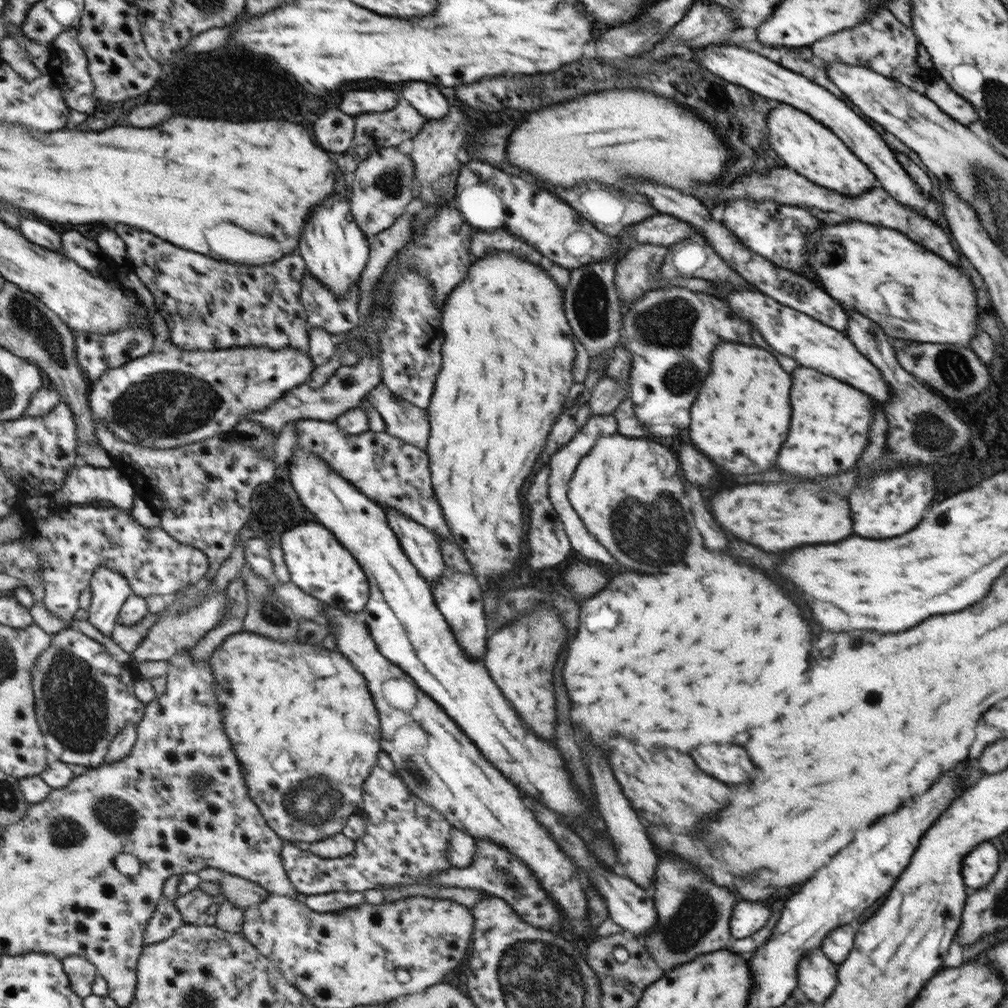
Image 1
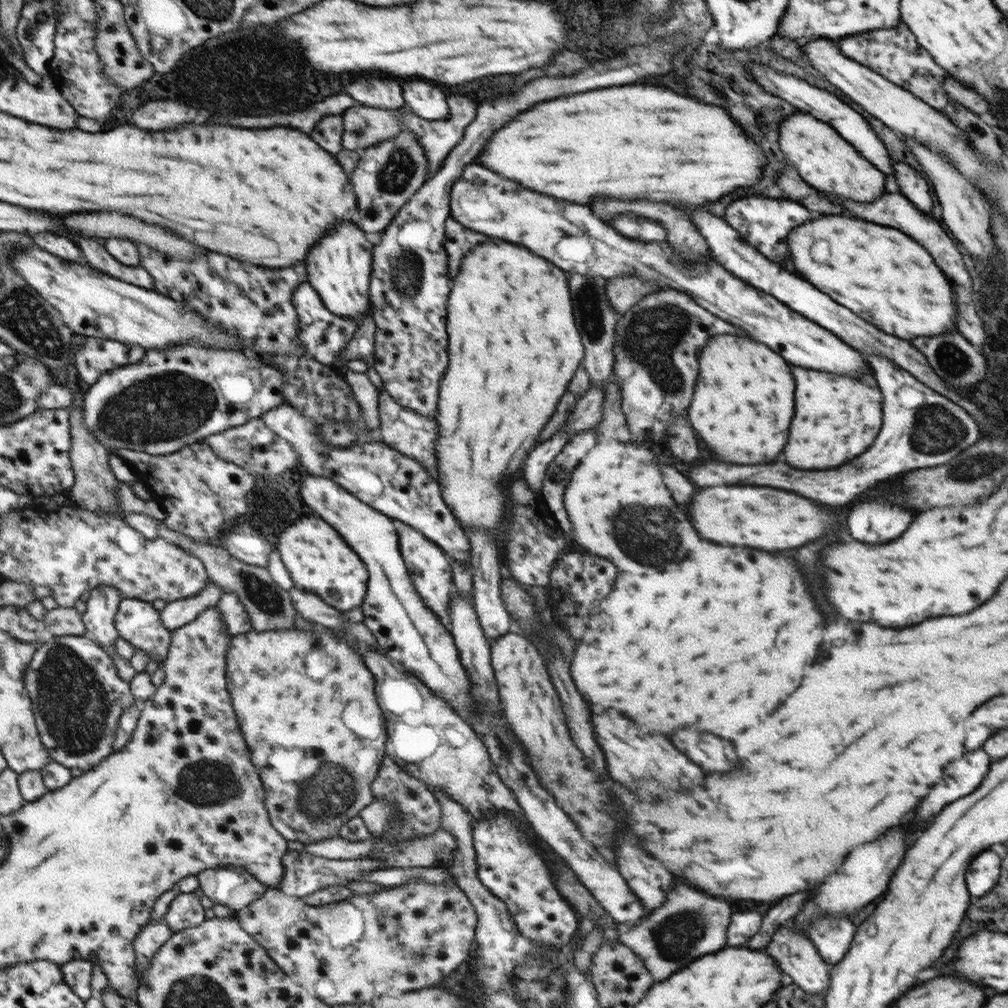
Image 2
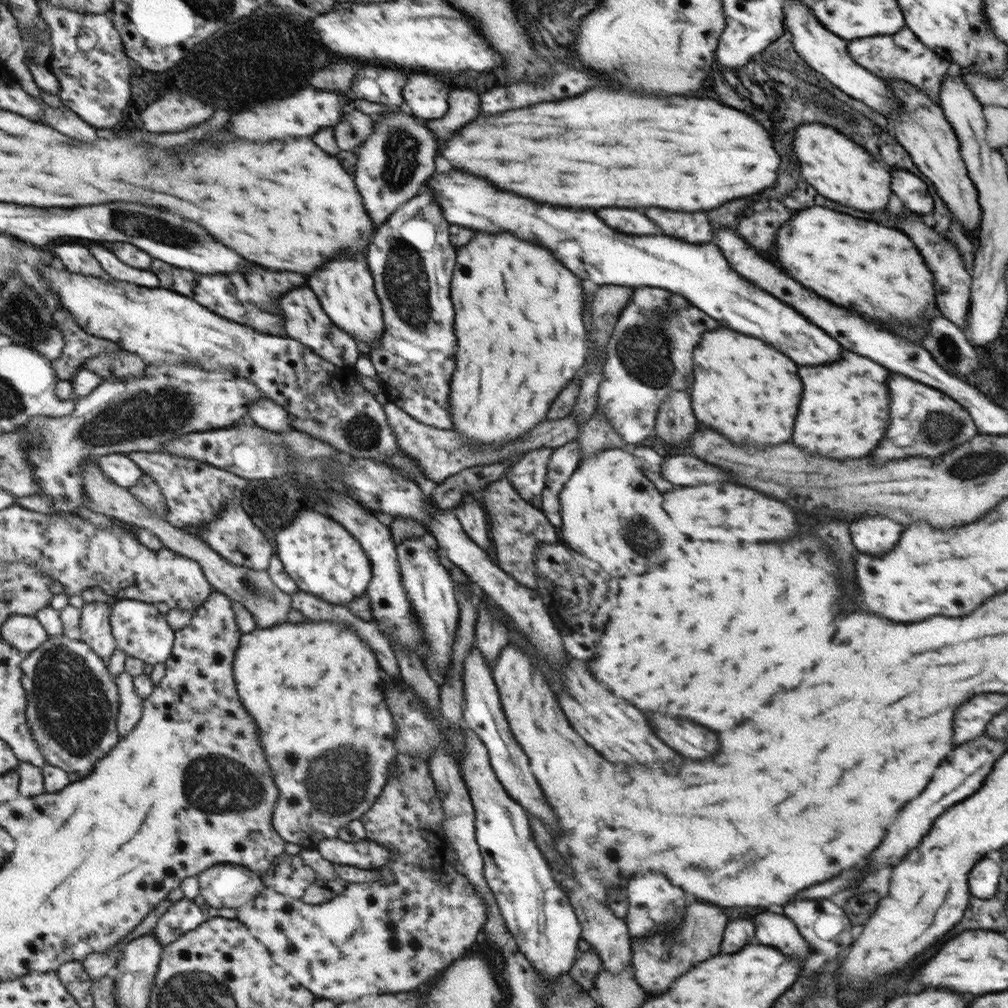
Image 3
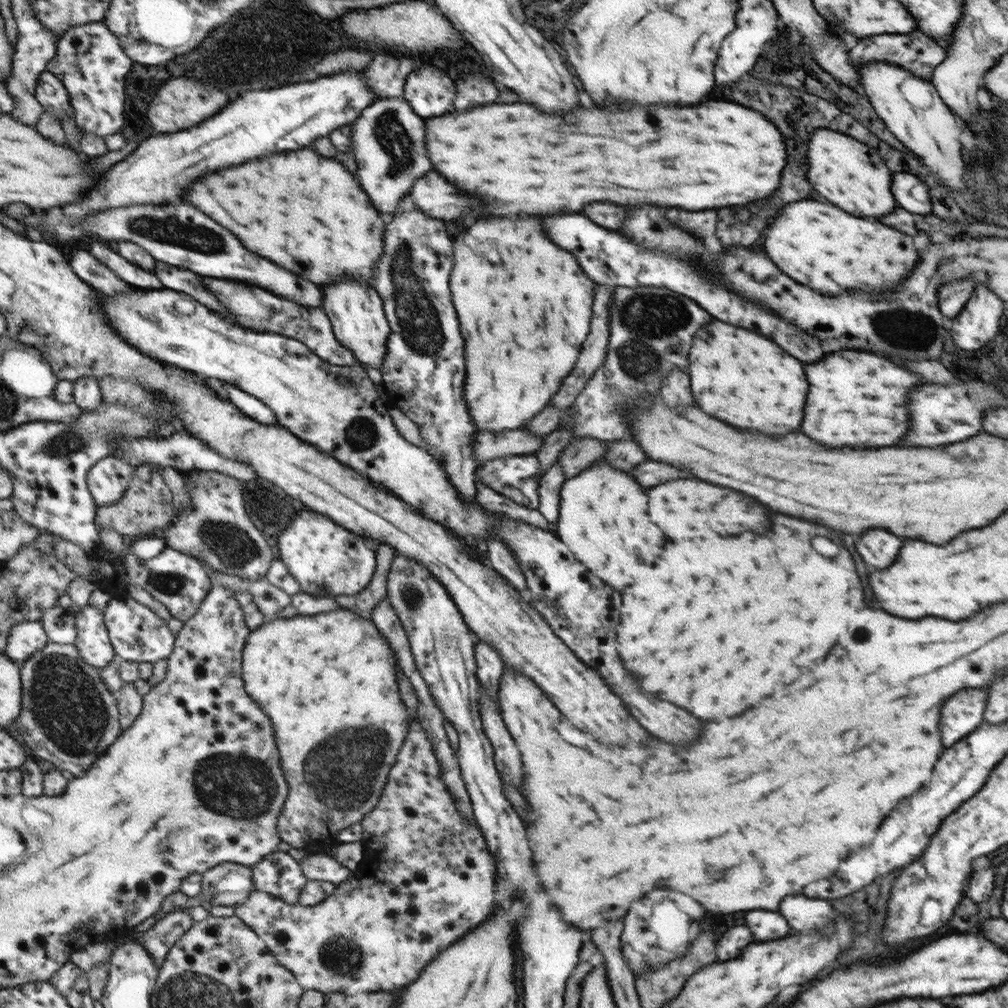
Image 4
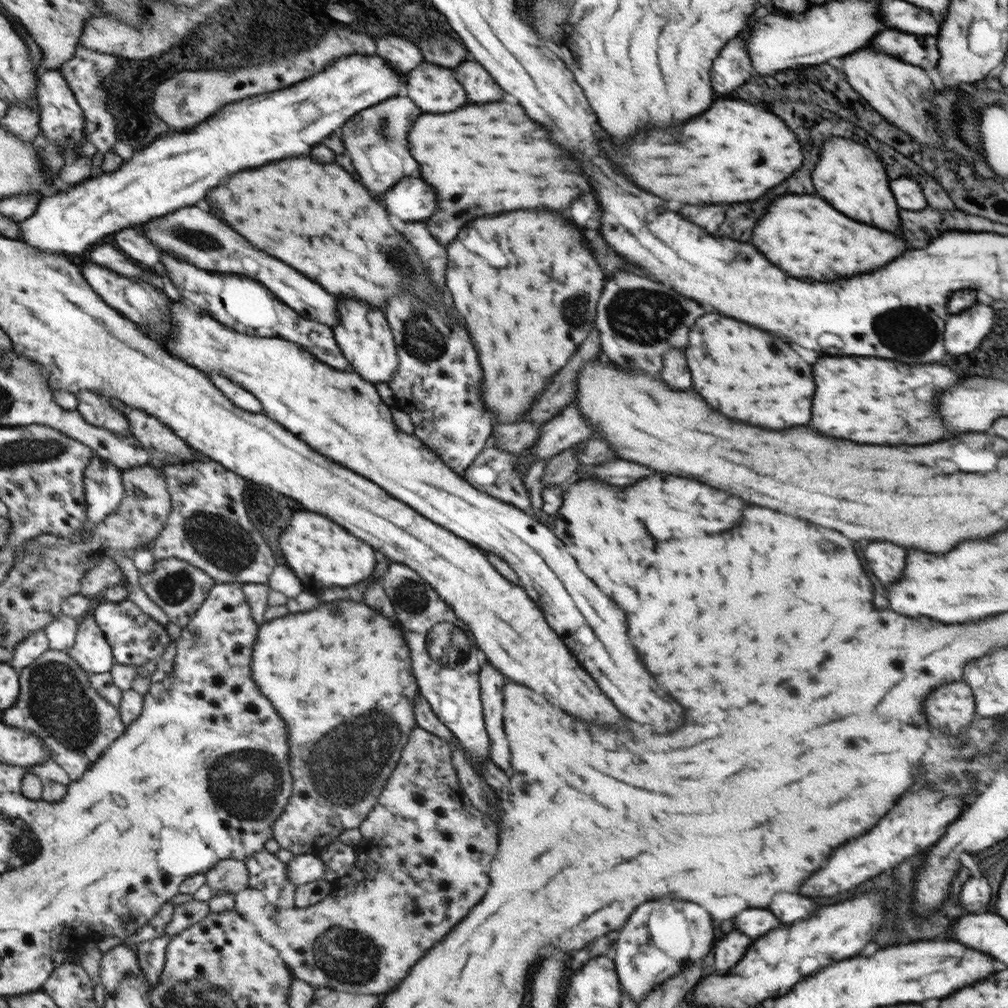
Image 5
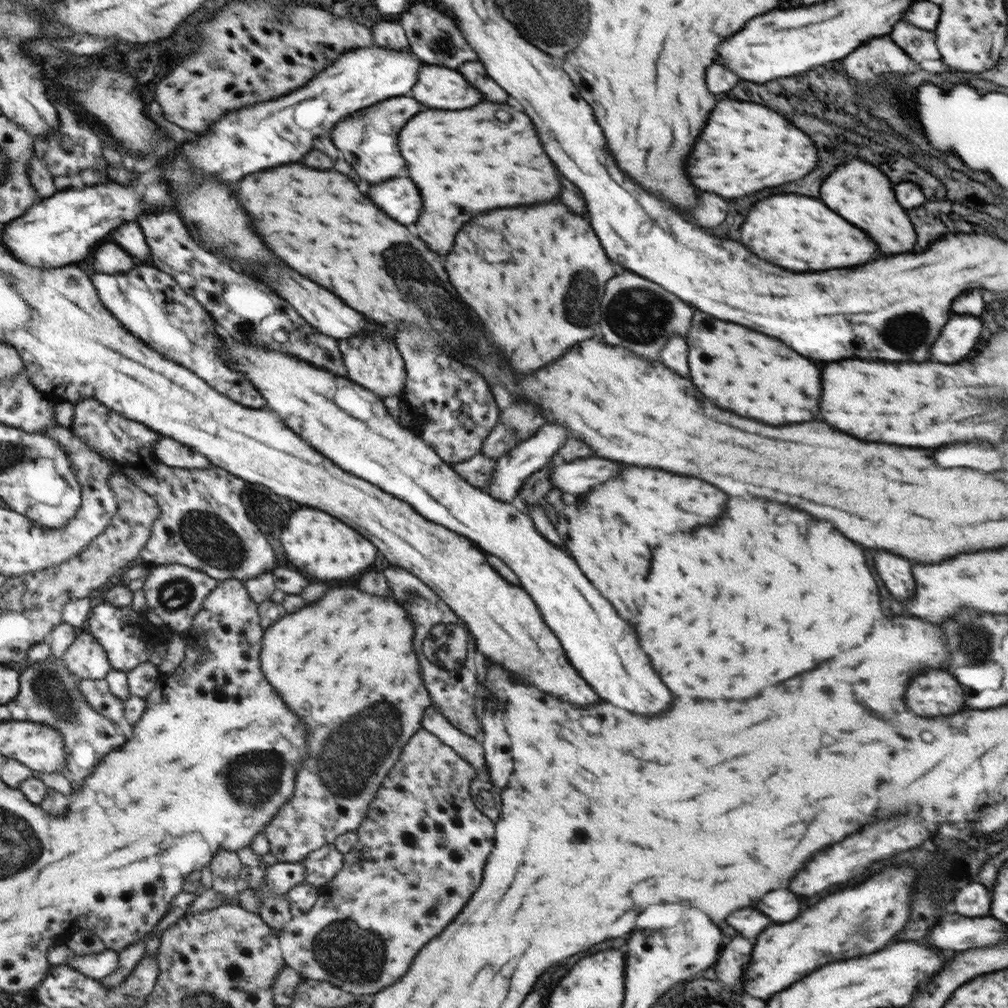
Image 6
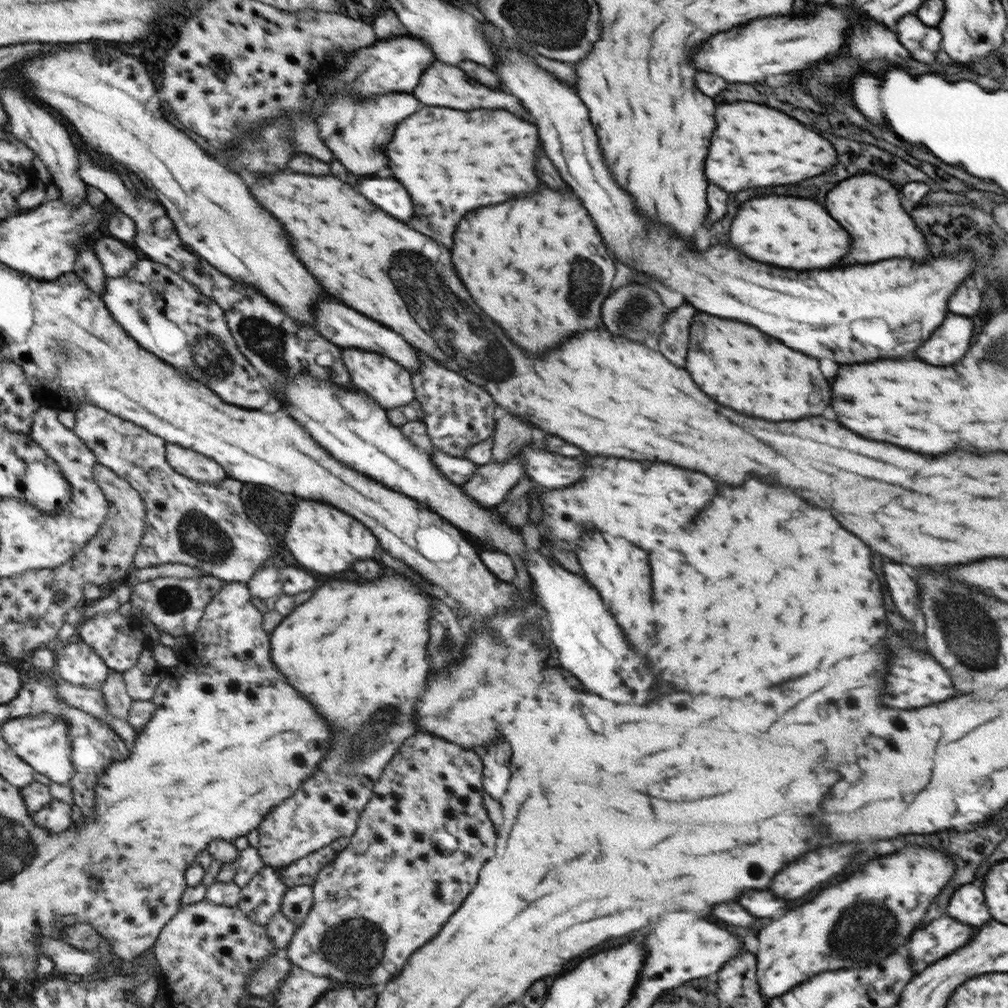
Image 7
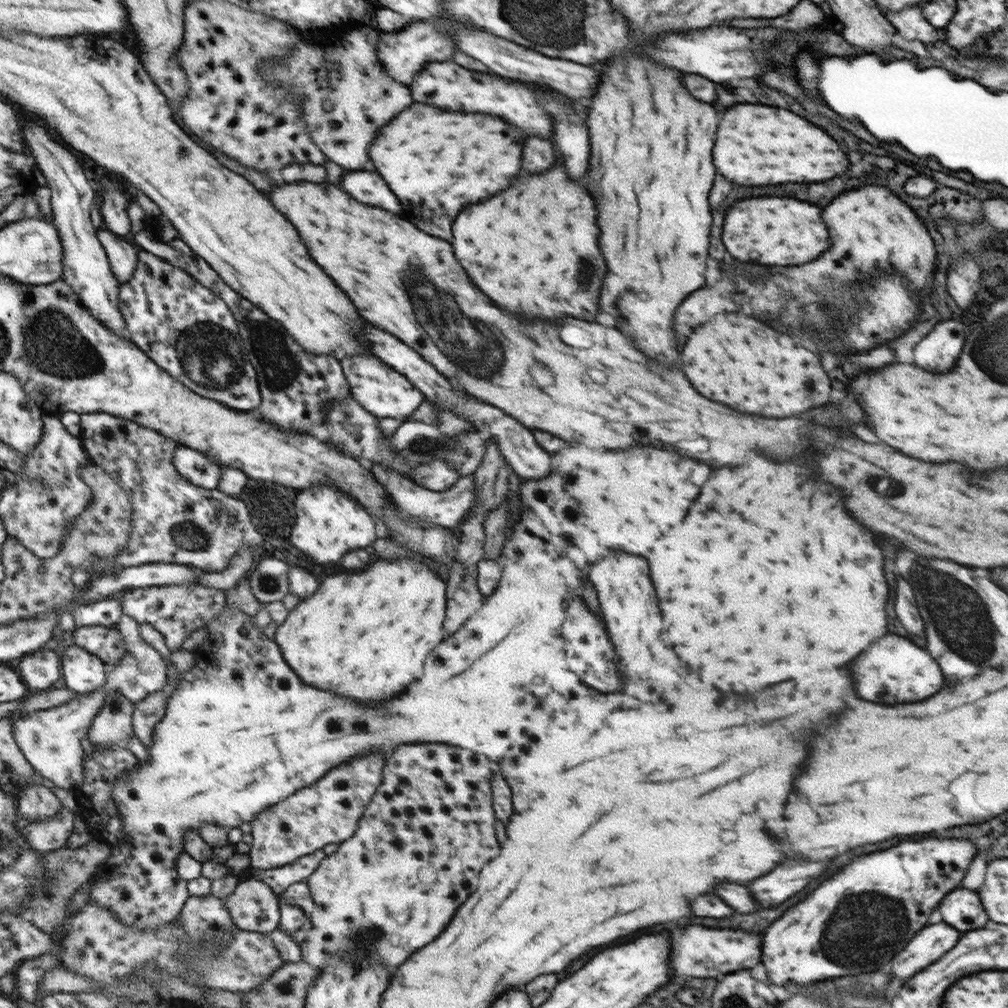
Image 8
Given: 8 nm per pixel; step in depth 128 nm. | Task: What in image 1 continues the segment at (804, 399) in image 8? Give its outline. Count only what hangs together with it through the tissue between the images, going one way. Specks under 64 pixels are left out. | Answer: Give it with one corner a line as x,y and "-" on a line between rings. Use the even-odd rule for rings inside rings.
730,344
722,346
718,354
714,354
714,374
706,378
706,390
702,390
702,398
694,402
694,426
690,426
688,434
694,446
702,450
714,464
722,466
730,474
750,476
762,474
776,464
778,452
788,436
790,428
790,376
780,368
778,360
756,346

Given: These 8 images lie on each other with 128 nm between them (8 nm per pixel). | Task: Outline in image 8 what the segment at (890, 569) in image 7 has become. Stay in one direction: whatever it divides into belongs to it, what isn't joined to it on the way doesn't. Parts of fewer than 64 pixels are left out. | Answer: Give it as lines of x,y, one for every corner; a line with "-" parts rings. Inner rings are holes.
896,576
896,614
908,632
920,634
924,630
924,622
918,614
919,607
916,606
914,594
916,590
910,586
910,582

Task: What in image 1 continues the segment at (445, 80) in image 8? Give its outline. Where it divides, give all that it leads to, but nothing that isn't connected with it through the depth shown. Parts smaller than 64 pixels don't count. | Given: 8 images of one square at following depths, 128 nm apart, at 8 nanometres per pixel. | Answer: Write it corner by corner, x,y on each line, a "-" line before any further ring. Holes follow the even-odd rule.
406,82
400,90
400,94
408,100
420,115
428,120
438,120
446,117
450,106
438,86
432,86
428,82

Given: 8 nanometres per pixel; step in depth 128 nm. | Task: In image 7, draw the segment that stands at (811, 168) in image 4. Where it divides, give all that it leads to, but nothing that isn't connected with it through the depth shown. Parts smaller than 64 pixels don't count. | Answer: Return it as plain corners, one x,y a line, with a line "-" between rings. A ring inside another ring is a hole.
856,174
842,180
842,184
836,184
826,196
826,206
830,206
834,218
854,234
854,254
850,254
846,262
838,262
838,266
872,264
888,258
914,258
916,262
922,262
926,258
924,236
912,222
910,214
900,206
898,190
880,176

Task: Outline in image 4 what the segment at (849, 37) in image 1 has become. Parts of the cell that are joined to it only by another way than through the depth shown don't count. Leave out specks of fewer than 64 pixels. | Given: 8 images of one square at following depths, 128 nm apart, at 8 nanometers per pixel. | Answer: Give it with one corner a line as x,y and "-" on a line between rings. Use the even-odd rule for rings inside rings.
916,28
910,34
878,34
872,38
864,37
849,51
850,60
856,66
866,64
866,62
868,64
888,62
888,64
900,66
904,70
910,70
918,78
931,80
937,66
946,61
946,50
940,48
936,41
932,42
930,38
926,38
926,35
924,32
918,32

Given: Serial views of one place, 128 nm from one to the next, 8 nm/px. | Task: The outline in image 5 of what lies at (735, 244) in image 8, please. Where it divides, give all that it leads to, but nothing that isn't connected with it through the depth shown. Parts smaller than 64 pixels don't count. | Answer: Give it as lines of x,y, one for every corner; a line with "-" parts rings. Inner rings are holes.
818,196
776,198
766,216
756,224
752,242
762,246
762,252
774,266
782,266
794,278
812,278
816,282
866,274
908,252
908,246
898,236
848,218

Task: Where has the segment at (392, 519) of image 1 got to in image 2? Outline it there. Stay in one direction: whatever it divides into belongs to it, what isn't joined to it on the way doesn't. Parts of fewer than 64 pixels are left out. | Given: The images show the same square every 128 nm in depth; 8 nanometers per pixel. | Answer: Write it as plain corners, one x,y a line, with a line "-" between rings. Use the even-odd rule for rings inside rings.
397,523
397,533
402,534
402,550
406,550
406,562
410,562
410,570
414,570
414,582
418,582
418,586
422,586
422,594
426,594
426,605
430,606
430,609
434,610
434,613
438,614
438,619
446,623
450,622
450,596
454,592
453,586
453,572
451,571
451,562
448,554
441,546
432,541
432,539
426,538
426,535
414,529
406,523

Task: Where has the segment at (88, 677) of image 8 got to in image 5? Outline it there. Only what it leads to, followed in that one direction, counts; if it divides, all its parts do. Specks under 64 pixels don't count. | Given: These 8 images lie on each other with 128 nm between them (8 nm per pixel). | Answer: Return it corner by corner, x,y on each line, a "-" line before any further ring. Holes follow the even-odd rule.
94,612
80,621
77,641
70,654
91,674
113,672
118,663
113,646

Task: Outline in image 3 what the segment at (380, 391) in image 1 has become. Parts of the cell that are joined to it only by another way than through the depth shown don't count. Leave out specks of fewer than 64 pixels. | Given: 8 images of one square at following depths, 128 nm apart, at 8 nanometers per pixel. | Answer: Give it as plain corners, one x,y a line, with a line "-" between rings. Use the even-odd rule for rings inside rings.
391,399
383,406
386,416
389,419
390,431
395,434
398,449
408,459
416,463
416,466
426,474
426,478
437,484
441,483
445,478
448,478
448,476
464,470
464,468
470,468
471,466
482,467
485,464
498,463
501,461
500,458
507,459
516,455
519,451
525,453
536,448
557,449
578,438
578,434
581,432
581,426
583,425
574,419
574,415
570,414
561,419
543,421
541,425
534,428
530,434
523,437
520,441
512,445
505,445
504,448
508,446
508,450
502,450
502,446
500,449
494,449
493,446
481,446
481,450
478,451
475,446
468,445
466,438
458,432
453,430
439,430
439,428
423,424
400,409

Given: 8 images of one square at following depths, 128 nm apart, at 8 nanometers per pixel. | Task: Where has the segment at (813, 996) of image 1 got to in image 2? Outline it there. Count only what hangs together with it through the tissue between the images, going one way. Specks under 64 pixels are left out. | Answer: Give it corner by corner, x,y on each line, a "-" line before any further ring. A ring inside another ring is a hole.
792,922
776,930
768,952
780,964
783,974
792,976
806,994
818,996
830,986
831,966
824,962
811,940
798,932
790,932

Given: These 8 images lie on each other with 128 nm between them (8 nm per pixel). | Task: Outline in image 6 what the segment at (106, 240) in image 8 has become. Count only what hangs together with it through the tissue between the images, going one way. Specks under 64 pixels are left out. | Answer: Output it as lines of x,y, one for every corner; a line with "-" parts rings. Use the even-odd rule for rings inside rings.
104,242
96,247
92,264
95,272
119,275
134,270
139,261
117,242

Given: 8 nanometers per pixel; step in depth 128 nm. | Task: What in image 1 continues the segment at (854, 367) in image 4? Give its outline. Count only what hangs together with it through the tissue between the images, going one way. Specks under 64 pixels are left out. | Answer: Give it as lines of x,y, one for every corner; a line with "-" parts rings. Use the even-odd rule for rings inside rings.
808,367
798,368
792,374
794,430
790,430
790,442
786,442
782,458
778,458
778,468
800,478
846,472
856,464
862,450
866,450
868,426
874,424
874,403
879,401
870,398
870,394
852,388
849,383

